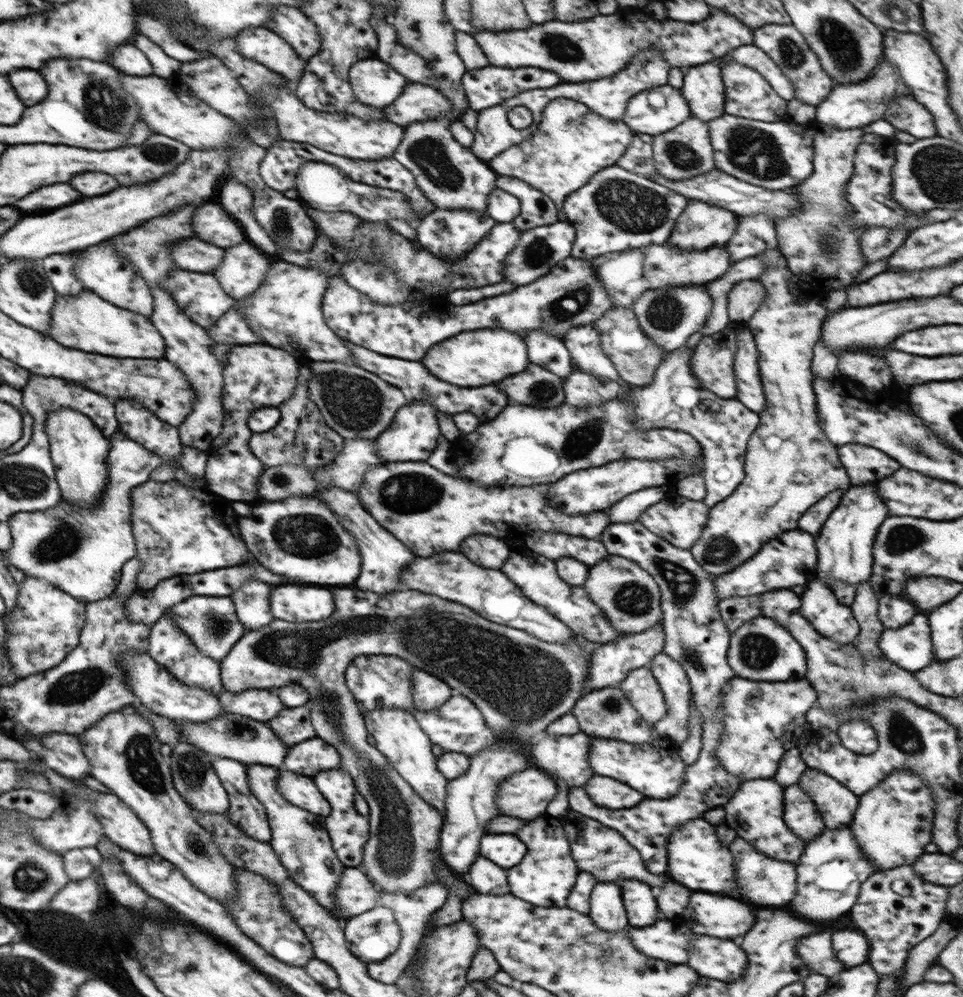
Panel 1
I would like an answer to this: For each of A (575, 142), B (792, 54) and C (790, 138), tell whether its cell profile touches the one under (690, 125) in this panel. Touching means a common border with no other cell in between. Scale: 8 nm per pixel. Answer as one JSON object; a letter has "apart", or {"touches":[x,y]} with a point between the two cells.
{"A":"apart","B":"apart","C":{"touches":[711,144]}}

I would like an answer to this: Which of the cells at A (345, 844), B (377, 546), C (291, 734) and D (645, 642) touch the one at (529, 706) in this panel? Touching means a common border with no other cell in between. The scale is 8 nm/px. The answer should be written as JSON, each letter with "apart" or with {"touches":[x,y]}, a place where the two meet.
{"A":{"touches":[366,842]},"B":{"touches":[377,592]},"C":{"touches":[310,719]},"D":{"touches":[586,676]}}

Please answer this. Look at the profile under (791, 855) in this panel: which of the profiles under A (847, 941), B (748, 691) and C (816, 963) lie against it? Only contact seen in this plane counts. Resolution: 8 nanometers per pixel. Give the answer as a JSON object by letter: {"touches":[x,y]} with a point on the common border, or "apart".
{"A":"apart","B":{"touches":[756,778]},"C":"apart"}

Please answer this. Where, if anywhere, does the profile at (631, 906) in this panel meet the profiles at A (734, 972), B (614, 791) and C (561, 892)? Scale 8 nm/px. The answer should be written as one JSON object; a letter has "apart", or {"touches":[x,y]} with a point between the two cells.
{"A":"apart","B":"apart","C":"apart"}

